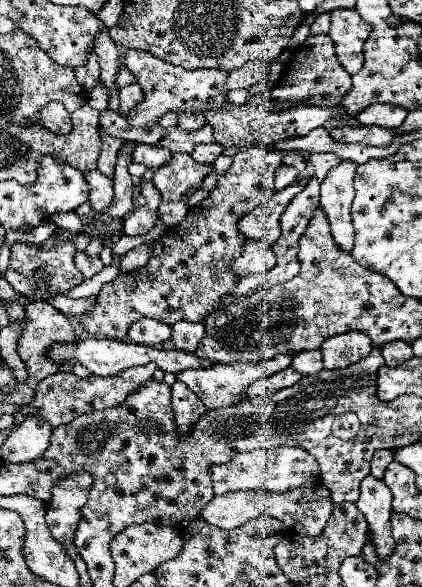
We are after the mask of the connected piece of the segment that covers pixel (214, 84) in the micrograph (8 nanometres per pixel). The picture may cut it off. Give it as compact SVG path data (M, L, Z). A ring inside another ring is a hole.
M130 49L126 53L126 67L136 77L136 83L144 91L144 103L140 103L140 107L136 107L132 115L126 117L134 127L148 129L152 123L158 121L160 115L168 111L176 111L176 113L178 111L204 111L206 107L218 109L228 103L226 89L224 89L224 83L228 77L226 71L218 71L218 69L188 71L184 67L164 63L158 57L152 57L152 53L138 51L138 49Z

